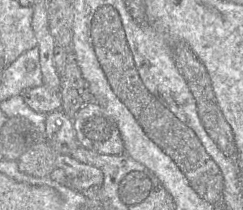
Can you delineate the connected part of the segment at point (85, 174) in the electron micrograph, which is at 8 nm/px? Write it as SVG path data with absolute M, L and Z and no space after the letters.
M56 154L55 166L65 171L68 186L74 190L88 190L103 183L103 173L100 169L81 163L70 155Z

